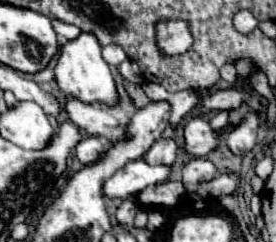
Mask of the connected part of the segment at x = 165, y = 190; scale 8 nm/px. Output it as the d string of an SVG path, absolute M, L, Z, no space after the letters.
M166 181L160 185L150 185L140 193L140 203L154 207L174 207L184 195L184 185L180 181Z

